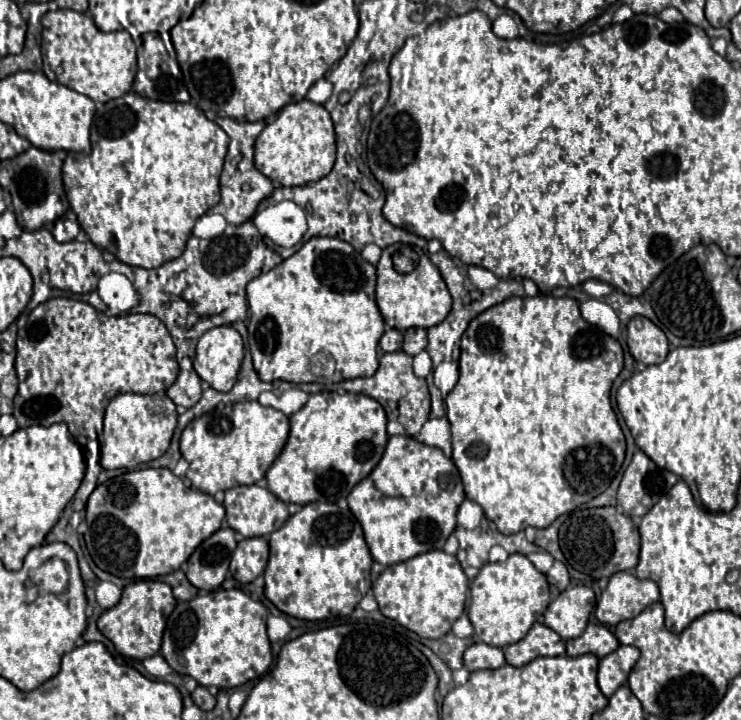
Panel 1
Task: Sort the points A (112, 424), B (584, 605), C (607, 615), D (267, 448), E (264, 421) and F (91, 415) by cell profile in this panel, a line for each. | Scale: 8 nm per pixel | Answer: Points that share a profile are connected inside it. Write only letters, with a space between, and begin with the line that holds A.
A
B
C
D E
F

